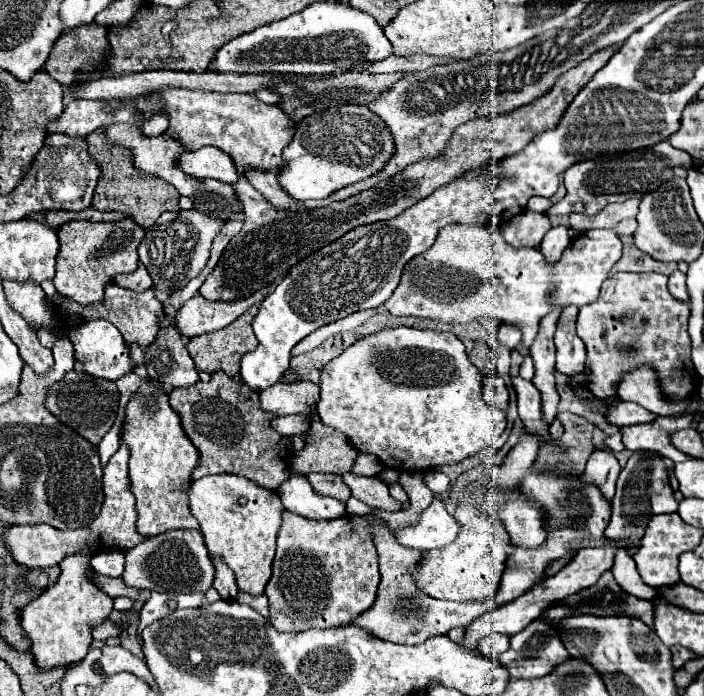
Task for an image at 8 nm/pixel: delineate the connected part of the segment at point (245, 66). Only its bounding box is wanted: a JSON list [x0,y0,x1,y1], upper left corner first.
[215,2,393,74]

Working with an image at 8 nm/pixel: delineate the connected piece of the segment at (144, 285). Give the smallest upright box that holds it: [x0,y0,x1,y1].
[113,264,153,292]

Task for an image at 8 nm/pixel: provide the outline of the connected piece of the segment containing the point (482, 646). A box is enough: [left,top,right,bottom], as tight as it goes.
[477,634,509,658]

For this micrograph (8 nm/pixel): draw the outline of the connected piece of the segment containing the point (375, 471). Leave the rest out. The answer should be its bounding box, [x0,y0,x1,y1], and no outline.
[353,452,383,476]

